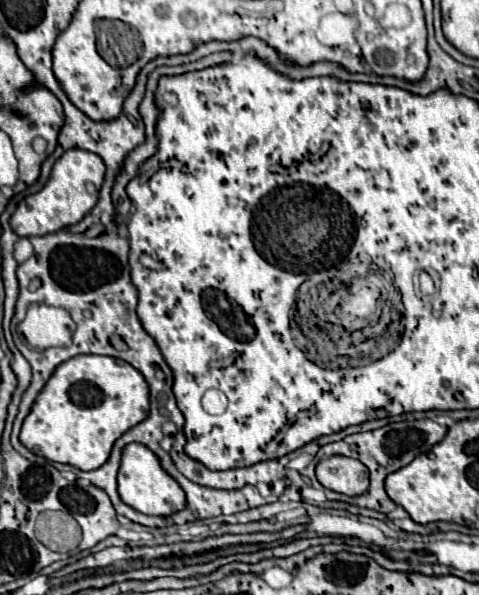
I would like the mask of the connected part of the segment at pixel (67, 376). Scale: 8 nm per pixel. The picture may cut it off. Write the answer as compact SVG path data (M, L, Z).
M81 354L63 362L49 378L19 438L25 448L51 462L95 470L107 462L113 444L147 416L149 386L139 370L111 356Z

